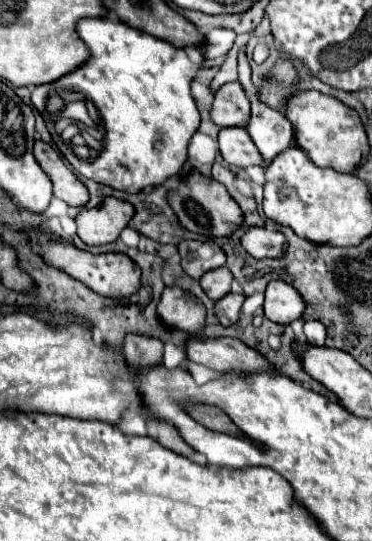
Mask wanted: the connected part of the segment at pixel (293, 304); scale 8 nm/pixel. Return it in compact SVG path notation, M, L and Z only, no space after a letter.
M282 281L268 283L264 299L264 315L270 321L288 325L300 319L302 313L304 313L304 299L292 285Z

